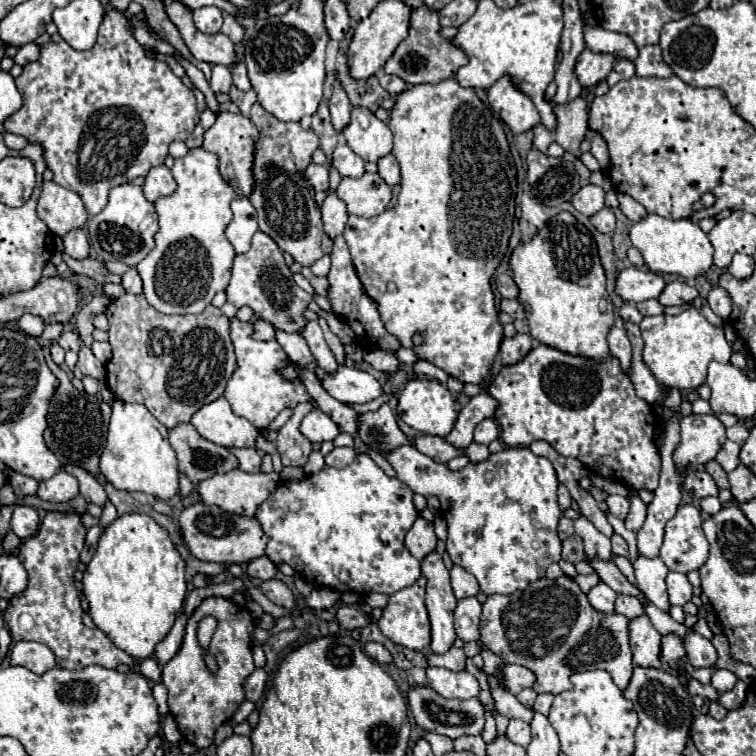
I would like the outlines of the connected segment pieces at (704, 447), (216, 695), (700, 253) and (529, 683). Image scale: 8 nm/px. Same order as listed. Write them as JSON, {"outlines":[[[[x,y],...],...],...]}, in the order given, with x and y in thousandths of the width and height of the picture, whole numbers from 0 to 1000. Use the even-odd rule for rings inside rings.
{"outlines":[[[[913,548],[899,556],[902,579],[892,598],[897,619],[939,611],[960,585],[960,566],[944,548]]],[[[272,791],[265,804],[254,812],[254,817],[246,825],[246,836],[243,836],[243,847],[238,860],[233,862],[233,868],[214,884],[214,905],[222,913],[222,937],[225,944],[230,947],[238,971],[243,976],[251,974],[254,968],[254,984],[262,992],[270,992],[272,987],[278,987],[283,981],[283,968],[291,958],[302,955],[312,937],[317,934],[317,929],[323,926],[323,913],[320,913],[320,902],[323,897],[336,886],[336,876],[333,876],[333,862],[331,862],[331,836],[336,831],[336,820],[331,817],[331,812],[325,810],[323,802],[312,802],[307,794],[296,794],[296,791]],[[272,815],[283,815],[288,820],[288,831],[280,841],[280,849],[275,854],[275,860],[270,860],[262,849],[262,823]],[[280,865],[288,876],[288,892],[280,894],[272,886],[270,878],[270,868]]],[[[857,283],[852,291],[839,294],[833,302],[836,325],[847,331],[854,352],[870,362],[897,362],[905,368],[921,368],[942,352],[942,323],[923,296],[913,291],[884,291],[870,283]]],[[[669,878],[664,894],[667,894],[669,910],[672,910],[677,918],[690,915],[693,910],[706,910],[706,902],[709,902],[706,889],[701,889],[701,886],[693,884],[693,881],[683,881],[683,878]]]]}

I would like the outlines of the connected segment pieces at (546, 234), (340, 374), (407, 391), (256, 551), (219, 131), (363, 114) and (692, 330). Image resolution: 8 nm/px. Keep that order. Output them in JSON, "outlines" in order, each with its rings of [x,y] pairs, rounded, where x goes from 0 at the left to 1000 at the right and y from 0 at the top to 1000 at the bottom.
{"outlines":[[[[738,280],[698,320],[688,320],[675,339],[675,360],[677,360],[677,370],[688,384],[685,397],[693,405],[696,423],[701,431],[701,444],[706,450],[738,460],[743,466],[783,474],[783,476],[799,476],[807,468],[802,444],[812,429],[810,399],[804,399],[804,407],[799,413],[794,410],[794,394],[802,392],[799,354],[794,349],[794,339],[783,307],[772,296],[767,296],[754,280]]],[[[447,484],[442,497],[429,495],[423,487],[418,489],[418,495],[426,511],[431,513],[431,519],[439,526],[458,532],[458,534],[484,534],[505,521],[503,505],[481,489],[471,489],[463,484]]],[[[550,500],[545,505],[540,505],[534,511],[534,516],[526,521],[526,550],[545,563],[548,569],[558,571],[558,574],[569,574],[569,577],[593,577],[593,571],[601,566],[603,561],[603,529],[595,521],[595,516],[579,505],[579,503],[569,503],[569,500]]],[[[254,667],[241,675],[235,693],[243,706],[243,717],[249,728],[270,743],[286,743],[286,746],[320,746],[331,743],[336,738],[349,735],[354,709],[349,709],[349,701],[344,698],[344,690],[339,685],[325,683],[307,683],[286,669],[272,667]]],[[[291,148],[283,167],[275,169],[270,177],[270,196],[275,201],[288,204],[291,209],[291,230],[302,243],[310,246],[315,259],[328,259],[333,254],[333,212],[336,212],[336,188],[341,185],[341,172],[333,164],[333,159],[323,151],[307,151],[307,148]]],[[[466,143],[466,159],[452,180],[481,214],[500,214],[519,201],[519,175],[513,164],[481,143]]],[[[910,407],[897,418],[852,419],[845,429],[852,447],[852,479],[862,495],[881,511],[897,516],[921,516],[934,503],[934,489],[942,476],[963,479],[968,471],[968,458],[958,447],[952,431],[939,429],[923,410]]]]}

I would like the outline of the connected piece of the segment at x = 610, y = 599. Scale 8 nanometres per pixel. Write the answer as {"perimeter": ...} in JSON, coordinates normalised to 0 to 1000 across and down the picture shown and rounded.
{"perimeter":[[[791,770],[780,783],[778,783],[778,794],[780,799],[791,807],[791,810],[812,810],[812,794],[815,794],[815,783],[799,772],[799,770]]]}

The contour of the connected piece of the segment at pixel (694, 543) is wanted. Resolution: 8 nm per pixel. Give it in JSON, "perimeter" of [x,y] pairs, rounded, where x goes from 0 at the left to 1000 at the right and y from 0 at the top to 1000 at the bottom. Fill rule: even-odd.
{"perimeter":[[[899,669],[894,683],[881,693],[881,706],[878,706],[878,720],[873,725],[873,738],[878,746],[892,754],[892,757],[915,757],[926,754],[934,741],[937,741],[937,714],[929,704],[929,683],[921,669]]]}

